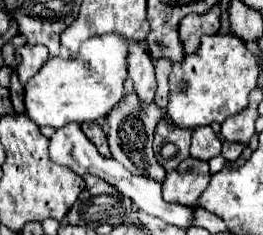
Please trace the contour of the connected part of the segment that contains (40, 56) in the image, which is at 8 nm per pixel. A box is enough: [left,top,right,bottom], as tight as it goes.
[16,46,48,82]

